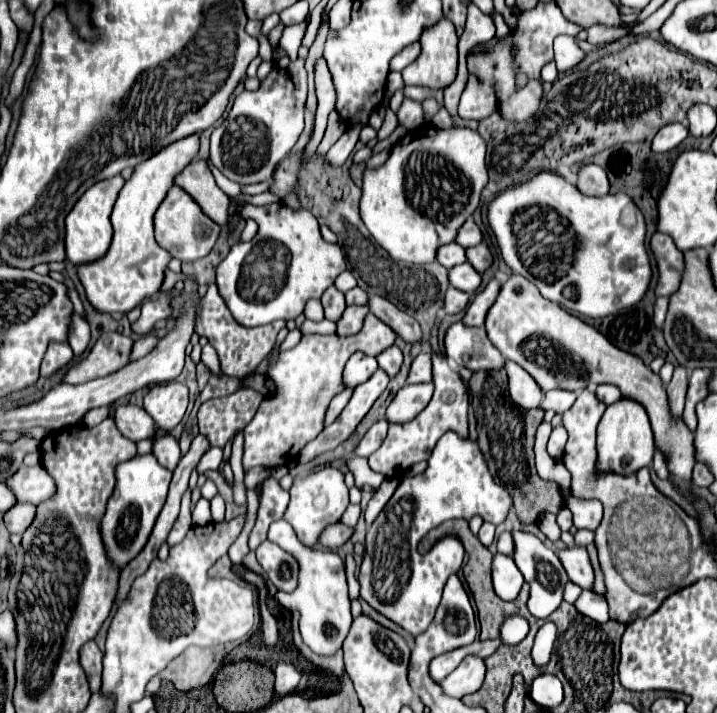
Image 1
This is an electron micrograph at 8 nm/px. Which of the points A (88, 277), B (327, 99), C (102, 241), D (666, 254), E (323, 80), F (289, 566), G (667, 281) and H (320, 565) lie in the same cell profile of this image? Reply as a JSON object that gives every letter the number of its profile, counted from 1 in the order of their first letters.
{"A":1,"B":2,"C":3,"D":4,"E":2,"F":5,"G":4,"H":6}

